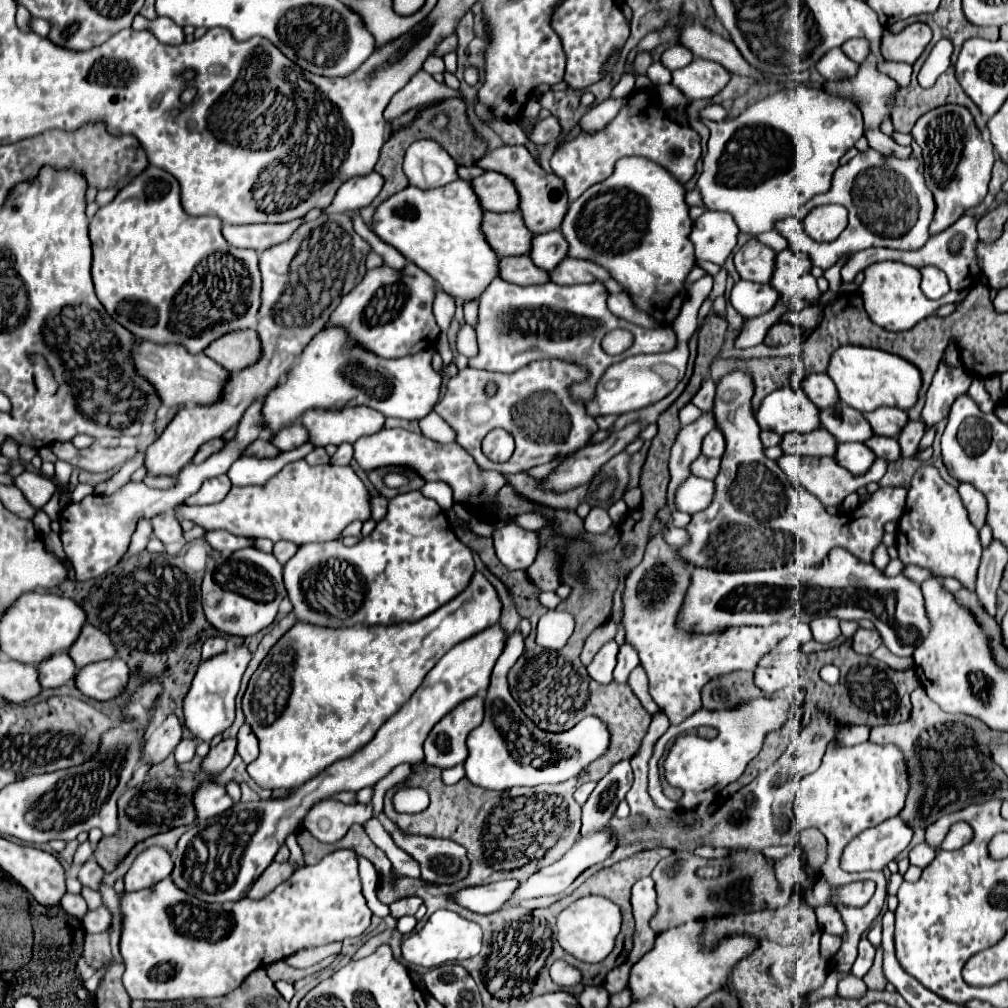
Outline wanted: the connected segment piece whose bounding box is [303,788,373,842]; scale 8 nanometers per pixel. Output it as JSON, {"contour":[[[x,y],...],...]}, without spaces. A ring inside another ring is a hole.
{"contour":[[[361,788],[357,792],[357,802],[363,804],[341,804],[333,798],[325,802],[317,802],[309,814],[303,818],[303,828],[307,828],[321,842],[337,842],[341,840],[351,824],[365,824],[373,816],[371,804],[371,788]]]}

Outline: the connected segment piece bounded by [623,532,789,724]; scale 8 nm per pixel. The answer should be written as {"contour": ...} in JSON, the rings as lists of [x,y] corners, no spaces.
{"contour":[[[661,532],[647,542],[641,564],[627,574],[623,594],[625,640],[637,648],[641,666],[649,676],[649,694],[671,724],[683,722],[701,708],[701,688],[711,678],[733,670],[755,670],[757,662],[789,634],[789,626],[785,624],[729,628],[709,636],[679,630],[675,626],[675,616],[683,604],[691,572],[693,568],[679,562],[675,550],[663,540]]]}

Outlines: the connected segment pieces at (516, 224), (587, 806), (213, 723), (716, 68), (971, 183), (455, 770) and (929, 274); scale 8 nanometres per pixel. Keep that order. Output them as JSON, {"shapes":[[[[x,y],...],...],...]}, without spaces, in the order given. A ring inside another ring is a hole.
{"shapes":[[[[485,212],[481,230],[499,256],[519,256],[531,248],[533,234],[527,230],[519,212]]],[[[629,760],[613,764],[613,768],[597,782],[589,800],[583,804],[583,828],[581,836],[601,830],[615,814],[617,804],[625,798],[631,788],[631,766]]],[[[235,646],[233,650],[217,654],[217,656],[203,660],[199,664],[197,674],[193,678],[193,686],[183,702],[185,724],[197,740],[211,742],[211,738],[215,734],[225,732],[233,724],[233,720],[235,720],[235,696],[239,692],[241,676],[243,676],[251,656],[253,654],[247,646]]],[[[693,60],[689,66],[673,72],[673,86],[677,86],[687,100],[709,100],[719,94],[729,82],[731,74],[717,62]]],[[[945,104],[923,114],[913,126],[911,134],[923,150],[925,180],[937,202],[935,218],[929,228],[931,234],[937,234],[951,226],[961,214],[965,214],[965,210],[977,206],[985,198],[995,162],[993,144],[983,140],[971,112],[959,104]]],[[[457,764],[457,766],[453,766],[453,768],[443,770],[443,782],[445,782],[445,784],[457,784],[463,776],[465,776],[463,764]]],[[[923,266],[919,268],[923,280],[921,280],[921,290],[925,292],[925,296],[929,300],[939,300],[941,296],[945,296],[949,292],[949,282],[947,276],[935,268],[935,266]]]]}

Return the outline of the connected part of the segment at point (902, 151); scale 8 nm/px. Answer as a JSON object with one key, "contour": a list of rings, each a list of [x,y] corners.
{"contour":[[[865,130],[863,134],[867,138],[867,144],[875,150],[879,150],[885,156],[897,156],[897,158],[909,158],[911,156],[911,146],[899,146],[893,142],[891,136],[885,136],[879,130]]]}

